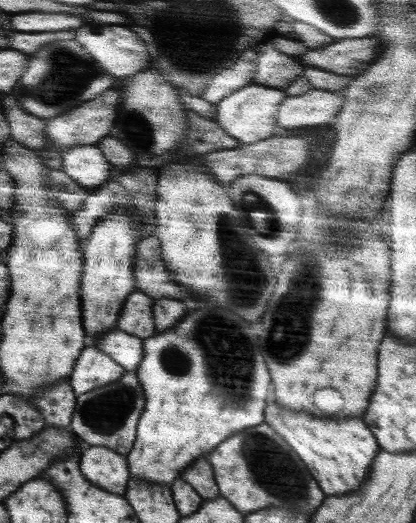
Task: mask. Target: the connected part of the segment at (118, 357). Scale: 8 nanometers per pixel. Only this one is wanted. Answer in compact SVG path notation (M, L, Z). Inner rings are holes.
M117 328L110 329L110 332L92 340L92 346L105 351L114 361L121 363L128 372L139 368L145 358L144 340Z

